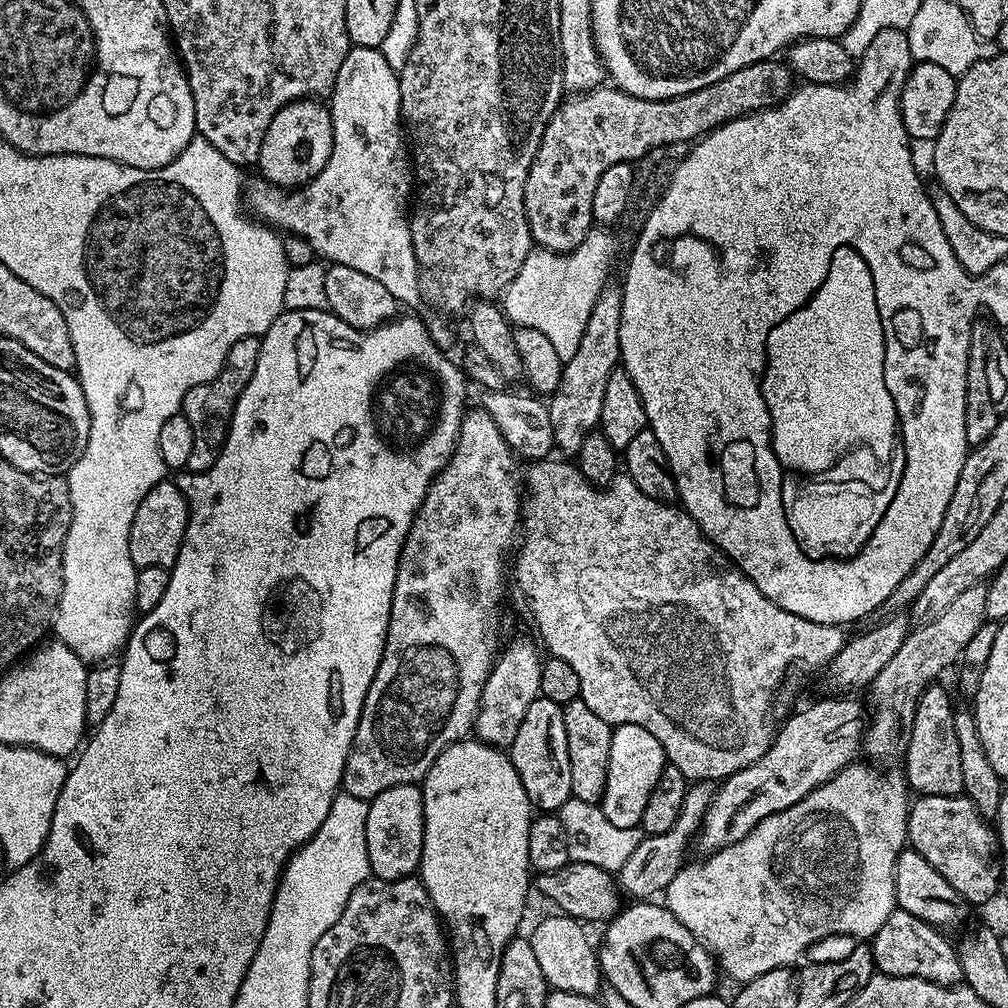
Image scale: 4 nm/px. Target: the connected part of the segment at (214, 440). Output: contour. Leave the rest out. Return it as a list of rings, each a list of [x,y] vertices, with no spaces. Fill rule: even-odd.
[[[259,336],[238,338],[238,342],[234,342],[234,346],[230,346],[228,359],[225,360],[221,372],[210,382],[202,382],[191,388],[186,394],[182,405],[182,414],[194,430],[194,447],[190,449],[187,471],[205,472],[210,466],[214,466],[224,445],[224,440],[228,436],[228,424],[232,420],[234,406],[238,402],[242,390],[246,390],[246,382],[250,382],[250,378],[254,374],[254,366],[258,362],[260,353],[260,341],[261,337]]]

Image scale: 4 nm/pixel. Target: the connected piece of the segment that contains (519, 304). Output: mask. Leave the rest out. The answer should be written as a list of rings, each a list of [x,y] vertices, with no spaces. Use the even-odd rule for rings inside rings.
[[[593,227],[578,247],[563,254],[532,251],[526,262],[522,262],[522,270],[514,274],[503,290],[502,311],[505,317],[521,328],[542,330],[542,334],[554,342],[554,350],[558,350],[558,358],[562,361],[574,358],[574,350],[578,350],[578,342],[582,342],[582,330],[586,330],[590,310],[594,310],[598,294],[609,283],[608,271],[612,268],[616,240],[608,232],[611,231]]]

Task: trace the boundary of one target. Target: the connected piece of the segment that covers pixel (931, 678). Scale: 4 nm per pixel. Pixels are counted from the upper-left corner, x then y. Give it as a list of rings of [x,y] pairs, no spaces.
[[[983,583],[970,586],[970,590],[962,590],[962,594],[958,594],[958,598],[954,598],[954,602],[950,602],[950,606],[946,606],[946,610],[938,614],[938,618],[934,618],[932,622],[915,625],[902,642],[902,646],[898,646],[898,654],[894,654],[894,658],[890,658],[890,662],[886,662],[886,666],[882,666],[882,670],[874,677],[870,685],[872,710],[870,706],[870,719],[867,721],[862,737],[862,752],[863,755],[865,752],[869,756],[865,756],[869,761],[884,762],[880,760],[888,760],[891,756],[897,757],[901,753],[908,739],[908,731],[912,729],[920,695],[929,684],[941,679],[940,675],[943,674],[944,668],[950,667],[952,663],[955,665],[963,657],[966,642],[974,638],[978,626],[986,623],[987,593],[987,587]]]

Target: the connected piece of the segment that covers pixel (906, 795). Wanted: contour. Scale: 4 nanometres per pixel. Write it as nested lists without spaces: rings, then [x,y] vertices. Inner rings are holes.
[[[853,762],[848,764],[838,774],[834,774],[822,786],[818,786],[802,802],[790,806],[781,812],[775,812],[768,816],[746,838],[742,838],[733,844],[727,844],[724,848],[717,849],[716,852],[705,855],[704,860],[697,864],[685,863],[679,874],[670,882],[666,893],[666,907],[668,911],[682,922],[700,939],[701,944],[707,946],[715,959],[718,961],[718,968],[732,980],[747,982],[766,974],[775,968],[787,968],[795,965],[796,960],[811,944],[816,944],[819,940],[824,940],[827,936],[857,936],[855,939],[860,942],[867,941],[876,935],[878,930],[882,930],[882,922],[890,918],[890,914],[897,911],[896,891],[894,890],[894,866],[896,856],[903,851],[908,838],[908,809],[910,807],[910,789],[908,781],[903,771],[883,772],[883,767],[873,766],[871,763]]]

